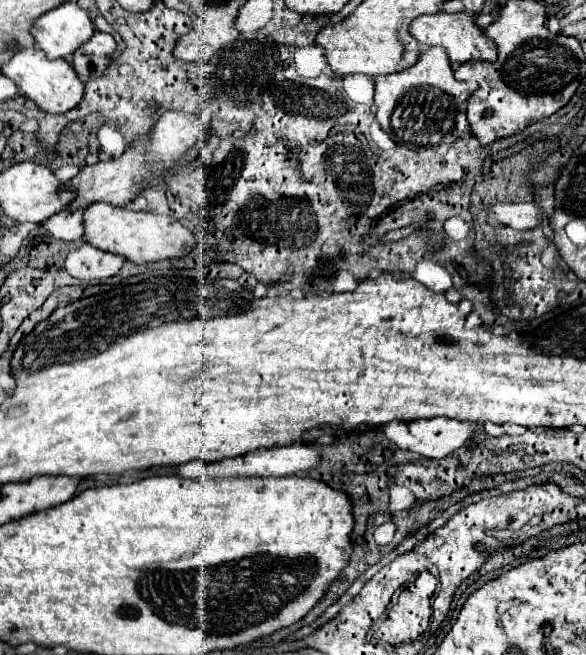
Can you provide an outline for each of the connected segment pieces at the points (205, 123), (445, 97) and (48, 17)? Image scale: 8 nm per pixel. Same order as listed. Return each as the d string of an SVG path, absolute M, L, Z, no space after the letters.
M169 110L161 116L161 120L155 124L149 138L143 138L133 148L125 150L125 154L117 160L109 162L97 162L93 166L85 166L67 186L75 190L75 200L67 210L83 210L95 202L107 202L111 206L125 206L129 204L139 190L147 186L145 174L149 172L161 172L161 166L173 166L177 158L181 158L191 146L197 144L197 140L211 128L211 112L199 110L197 114L183 114L177 110Z
M427 48L421 52L417 62L397 74L385 74L375 78L375 118L381 124L383 132L397 144L407 148L433 148L433 146L451 146L463 132L469 128L467 122L467 100L475 92L475 86L469 82L459 82L453 76L451 62L443 48Z
M63 2L55 10L41 14L31 26L31 34L47 58L65 58L85 44L95 32L87 12L73 2Z

